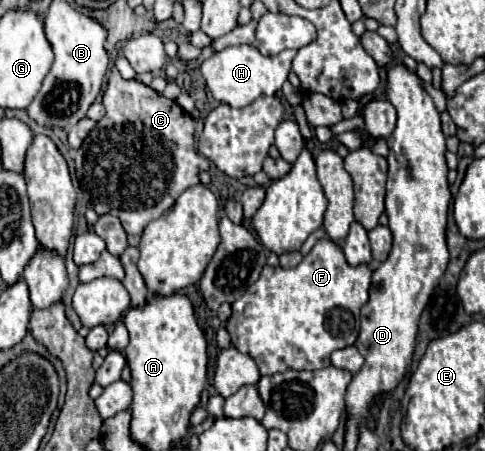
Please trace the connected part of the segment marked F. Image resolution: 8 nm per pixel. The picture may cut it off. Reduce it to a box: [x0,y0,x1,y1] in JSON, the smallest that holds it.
[226,238,372,376]

